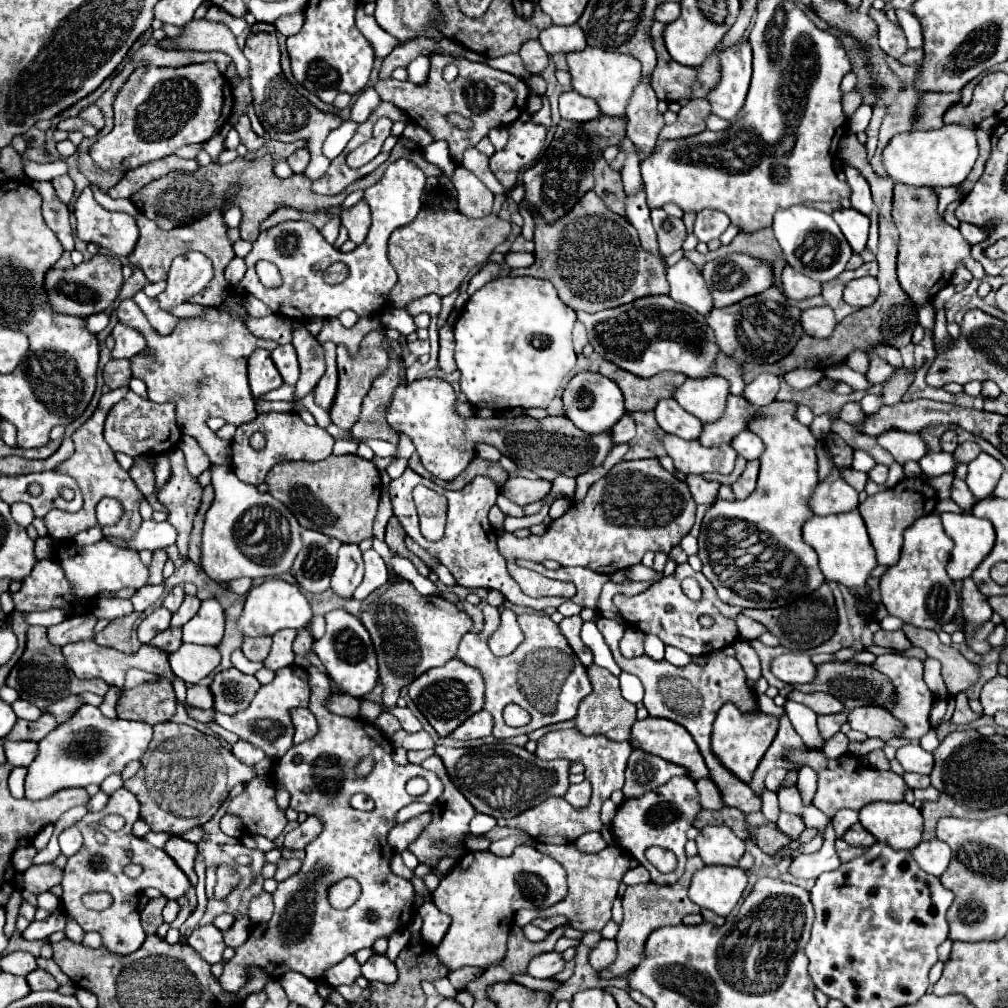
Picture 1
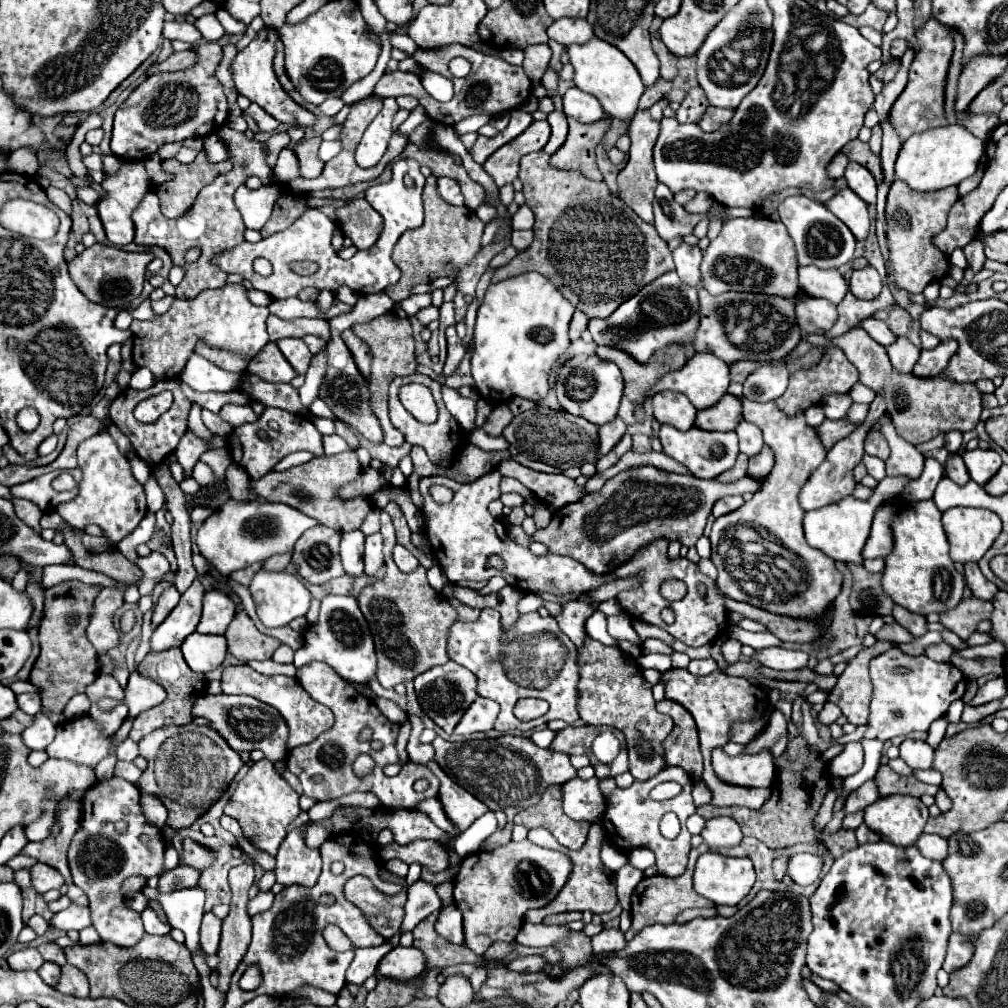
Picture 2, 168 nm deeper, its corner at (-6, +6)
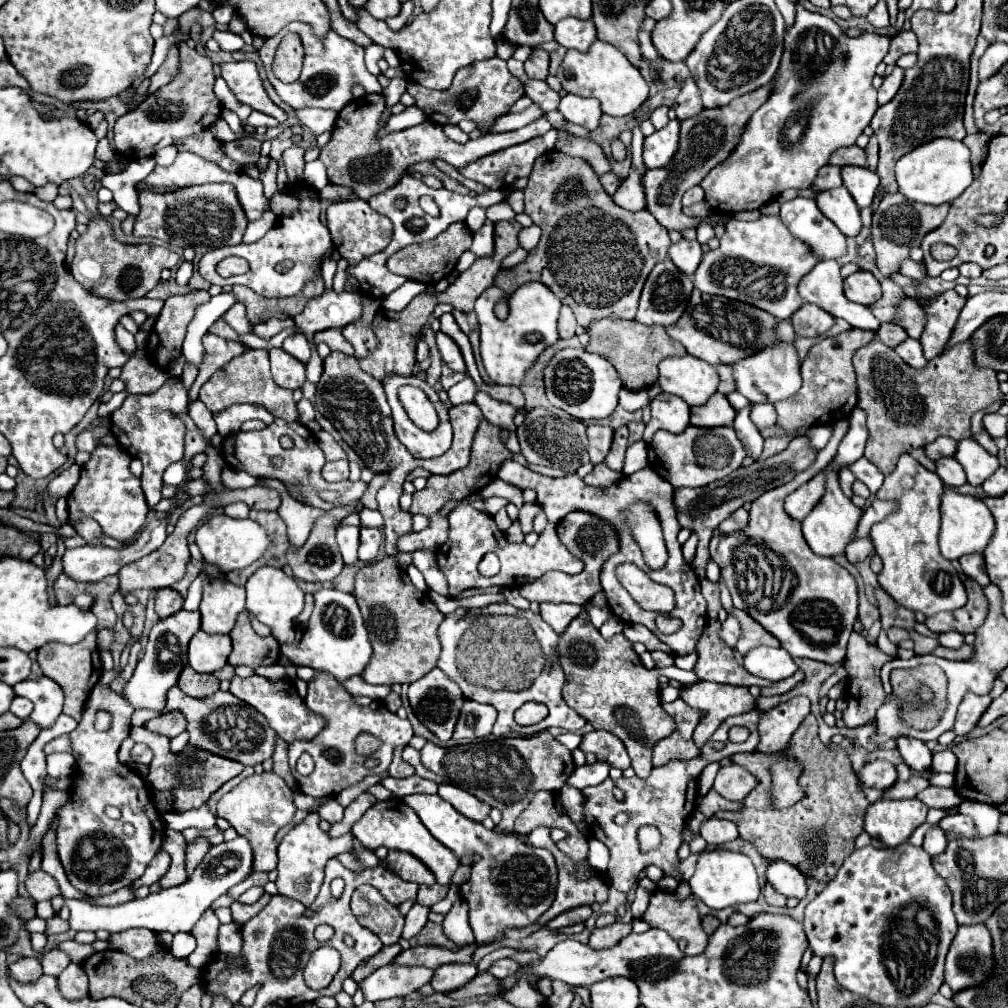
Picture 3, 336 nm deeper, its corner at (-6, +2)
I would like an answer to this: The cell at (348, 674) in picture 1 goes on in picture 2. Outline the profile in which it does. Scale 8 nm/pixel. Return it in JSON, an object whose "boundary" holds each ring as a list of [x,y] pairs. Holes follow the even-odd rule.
{"boundary":[[[328,594],[322,598],[320,618],[304,634],[304,646],[296,650],[294,666],[302,668],[310,662],[326,662],[332,666],[344,680],[366,684],[376,674],[376,652],[374,640],[368,630],[368,622],[362,616],[356,598]]]}

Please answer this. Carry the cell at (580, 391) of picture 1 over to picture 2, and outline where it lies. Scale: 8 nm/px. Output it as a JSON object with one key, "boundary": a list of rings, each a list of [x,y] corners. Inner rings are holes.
{"boundary":[[[574,356],[558,370],[556,394],[562,404],[562,410],[574,416],[582,416],[596,426],[602,426],[616,418],[622,400],[622,390],[624,378],[620,374],[620,368],[612,362],[600,360],[598,356]]]}

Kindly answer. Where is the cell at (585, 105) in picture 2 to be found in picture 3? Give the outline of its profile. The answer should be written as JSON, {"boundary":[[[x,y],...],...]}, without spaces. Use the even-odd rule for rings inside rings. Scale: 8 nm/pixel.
{"boundary":[[[576,94],[562,96],[558,104],[558,112],[564,114],[564,118],[572,124],[580,124],[588,130],[594,130],[600,124],[600,102],[596,98],[580,98]]]}

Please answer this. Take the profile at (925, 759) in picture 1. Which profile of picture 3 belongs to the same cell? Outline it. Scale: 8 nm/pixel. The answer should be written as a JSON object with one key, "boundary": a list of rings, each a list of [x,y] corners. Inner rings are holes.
{"boundary":[[[898,736],[896,738],[896,748],[902,754],[904,762],[914,768],[914,770],[930,770],[930,762],[932,762],[932,754],[928,750],[928,746],[916,738],[910,736]]]}

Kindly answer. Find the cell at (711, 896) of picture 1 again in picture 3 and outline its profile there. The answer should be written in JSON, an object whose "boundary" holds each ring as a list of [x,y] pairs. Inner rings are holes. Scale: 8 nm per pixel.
{"boundary":[[[716,848],[716,850],[700,854],[696,862],[696,872],[688,884],[692,888],[692,894],[696,894],[712,910],[738,906],[742,902],[754,902],[760,894],[758,876],[756,876],[752,860],[740,852],[730,852],[724,848]]]}

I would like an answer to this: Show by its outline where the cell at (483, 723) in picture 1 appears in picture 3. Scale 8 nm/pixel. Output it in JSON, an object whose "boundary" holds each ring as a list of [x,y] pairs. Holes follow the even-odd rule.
{"boundary":[[[466,700],[460,718],[456,722],[454,738],[482,738],[492,732],[492,726],[496,722],[496,708],[488,704],[480,704],[474,700]]]}

